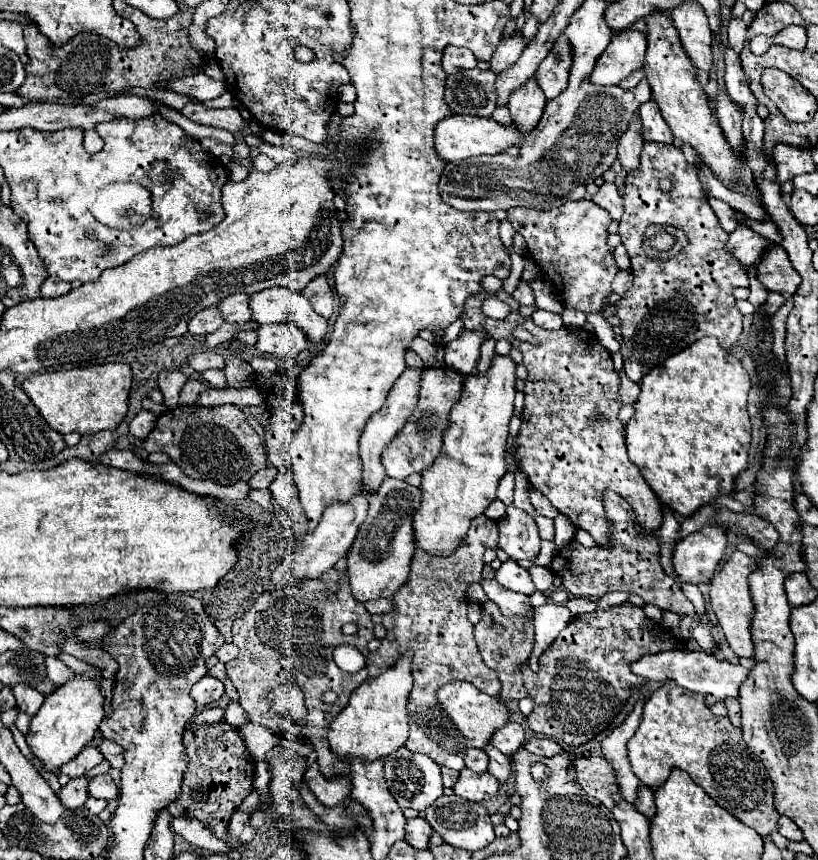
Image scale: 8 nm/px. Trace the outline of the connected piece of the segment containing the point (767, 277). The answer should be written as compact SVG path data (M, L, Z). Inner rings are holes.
M771 243L765 247L759 263L753 265L757 271L757 279L775 293L781 293L785 299L795 295L801 277L793 269L789 257L785 255L785 249L777 243Z

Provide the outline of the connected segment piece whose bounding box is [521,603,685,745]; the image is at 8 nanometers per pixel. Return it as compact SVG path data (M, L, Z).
M633 603L573 617L539 657L539 673L533 673L529 663L521 667L527 697L535 705L527 717L527 727L565 745L581 745L593 739L607 729L613 715L625 705L631 689L645 683L645 679L631 673L629 663L649 653L683 647L669 629L649 619L643 609Z

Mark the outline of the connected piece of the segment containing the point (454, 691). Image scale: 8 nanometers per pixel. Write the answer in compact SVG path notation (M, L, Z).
M453 681L453 683L447 683L445 687L439 687L437 689L437 701L443 707L443 711L447 713L447 717L455 723L457 731L465 737L467 747L481 749L491 739L491 735L507 723L507 717L509 717L505 703L497 701L491 695L481 693L477 687L473 687L465 681Z

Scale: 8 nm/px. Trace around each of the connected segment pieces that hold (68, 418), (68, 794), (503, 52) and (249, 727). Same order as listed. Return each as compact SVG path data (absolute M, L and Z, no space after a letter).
M105 363L93 367L77 367L69 371L35 373L21 381L21 389L29 395L41 417L57 433L65 435L77 431L81 435L115 429L125 413L131 389L131 369L125 363Z
M77 777L73 781L69 781L61 793L59 793L59 799L61 803L67 807L67 809L77 809L77 807L83 807L83 803L89 799L89 791L87 791L87 785L89 785L89 777Z
M513 33L507 41L501 41L499 43L499 47L495 49L495 53L493 53L493 57L491 57L491 61L489 61L489 69L493 71L493 73L501 73L501 71L507 71L517 59L519 59L519 55L521 55L521 51L523 51L523 35L521 33Z
M245 723L243 727L239 727L239 733L245 739L245 745L251 751L251 755L259 761L263 761L267 751L279 743L279 737L271 729L255 723Z

